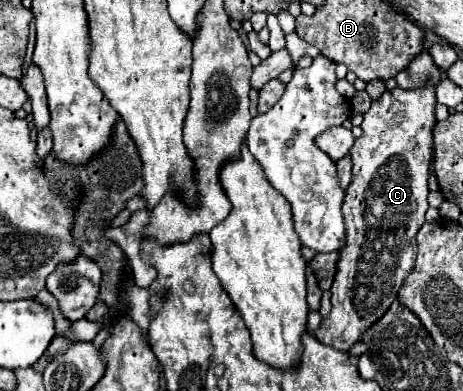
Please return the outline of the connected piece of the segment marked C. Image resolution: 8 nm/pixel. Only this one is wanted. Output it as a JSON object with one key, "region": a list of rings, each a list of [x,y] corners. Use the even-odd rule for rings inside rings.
{"region":[[[424,84],[416,90],[386,90],[378,100],[372,102],[370,110],[364,114],[362,130],[364,136],[358,138],[350,150],[352,162],[354,162],[354,178],[352,184],[346,188],[344,198],[344,220],[346,220],[346,244],[340,250],[338,260],[338,272],[332,284],[332,312],[328,318],[322,320],[318,330],[314,332],[316,340],[332,346],[336,350],[348,352],[362,334],[390,308],[390,304],[396,300],[398,290],[404,282],[404,278],[412,272],[414,260],[416,260],[416,232],[424,224],[424,214],[428,210],[428,172],[434,152],[434,140],[432,140],[432,128],[436,124],[434,118],[436,108],[436,86]]]}

